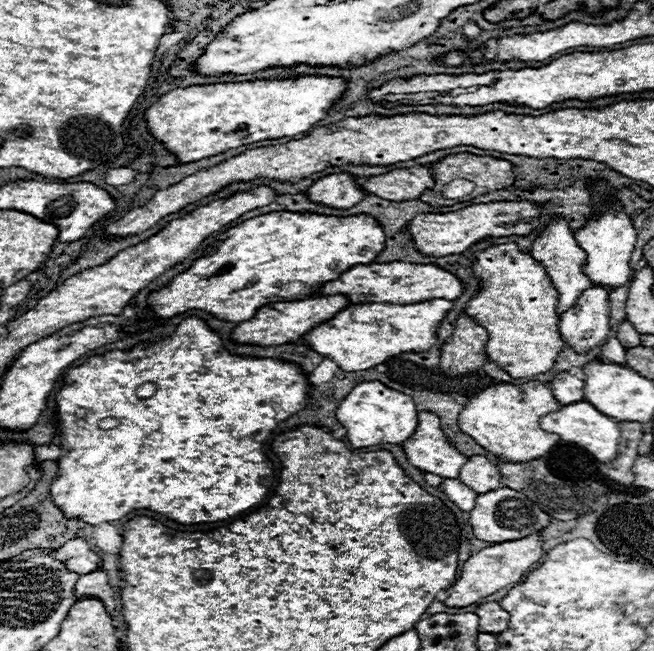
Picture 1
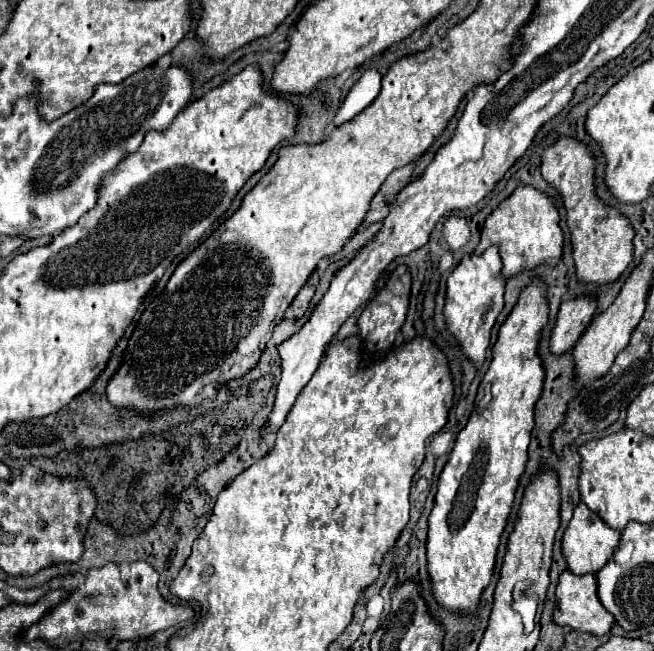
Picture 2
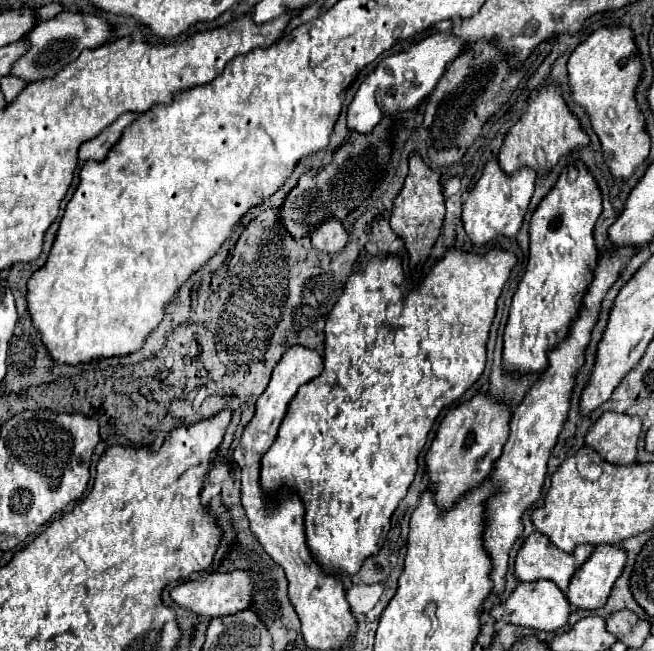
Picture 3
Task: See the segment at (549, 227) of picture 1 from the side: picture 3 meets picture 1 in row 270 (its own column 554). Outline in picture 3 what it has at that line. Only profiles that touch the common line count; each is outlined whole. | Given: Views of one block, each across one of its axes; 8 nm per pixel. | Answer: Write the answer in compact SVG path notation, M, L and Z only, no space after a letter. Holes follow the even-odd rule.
M532 532L516 556L516 578L522 582L550 580L562 592L576 568L588 560L594 546L580 544L570 554L558 550L542 532Z

